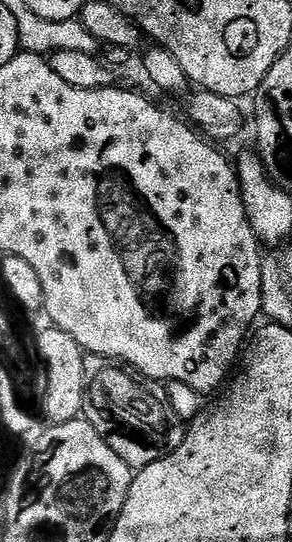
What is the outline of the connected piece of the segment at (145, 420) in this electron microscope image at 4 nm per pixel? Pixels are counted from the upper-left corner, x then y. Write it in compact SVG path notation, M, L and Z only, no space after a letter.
M92 353L84 359L84 403L82 408L85 420L89 421L92 427L96 427L96 431L108 443L108 447L112 447L112 451L116 451L116 455L120 455L120 459L124 459L124 463L128 463L131 470L143 469L164 459L172 451L176 451L176 447L180 447L180 443L184 439L187 426L184 421L182 425L181 419L178 418L178 413L174 410L166 389L167 386L163 382L154 381L151 377L146 377L143 373L138 372L137 369L122 364L121 361L113 361L111 357L101 357Z

